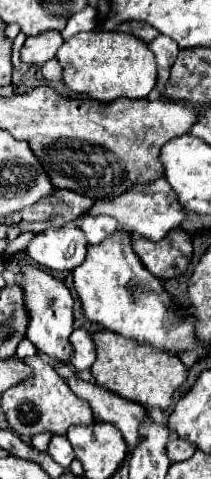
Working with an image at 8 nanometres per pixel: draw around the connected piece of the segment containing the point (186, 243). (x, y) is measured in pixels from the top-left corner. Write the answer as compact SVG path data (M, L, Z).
M172 229L158 243L136 237L136 233L132 233L132 249L146 265L146 269L164 281L182 275L192 259L190 235L182 229Z

